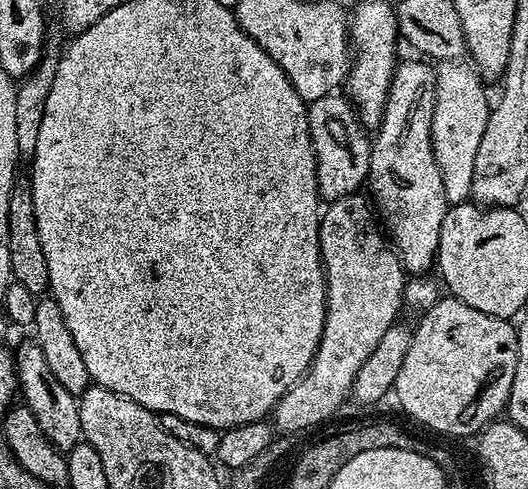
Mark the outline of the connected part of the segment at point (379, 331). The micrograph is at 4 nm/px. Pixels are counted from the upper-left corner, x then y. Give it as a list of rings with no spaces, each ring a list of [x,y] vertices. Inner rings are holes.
[[[366,194],[332,199],[322,208],[319,252],[323,258],[323,278],[327,281],[325,325],[310,369],[279,398],[273,412],[276,432],[307,431],[325,422],[343,402],[348,402],[357,369],[365,365],[373,349],[377,349],[377,341],[400,318],[399,309],[405,305],[409,276]]]

